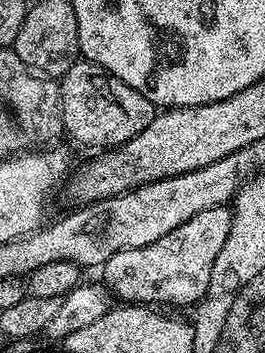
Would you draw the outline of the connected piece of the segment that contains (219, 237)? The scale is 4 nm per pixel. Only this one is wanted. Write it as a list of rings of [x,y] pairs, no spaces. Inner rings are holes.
[[[225,206],[202,210],[190,222],[182,222],[178,230],[170,230],[150,246],[122,250],[102,266],[102,283],[117,301],[137,306],[164,306],[160,304],[199,305],[208,293],[218,250],[226,246],[232,225],[232,209]]]

